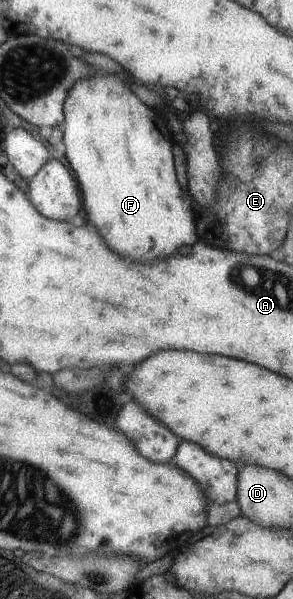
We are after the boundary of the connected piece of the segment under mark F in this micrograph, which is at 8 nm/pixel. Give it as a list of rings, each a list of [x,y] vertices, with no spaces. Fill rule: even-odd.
[[[95,70],[86,78],[79,78],[68,90],[63,100],[63,135],[62,142],[65,149],[65,157],[75,173],[79,189],[81,191],[81,205],[83,211],[87,213],[87,219],[91,223],[95,223],[95,229],[99,235],[103,235],[103,239],[107,241],[109,249],[115,251],[121,257],[133,259],[133,261],[153,261],[153,259],[163,259],[169,257],[173,253],[179,251],[179,247],[183,245],[191,245],[198,240],[195,227],[195,213],[192,208],[192,197],[188,190],[181,189],[177,179],[175,178],[175,167],[173,166],[173,153],[171,147],[174,144],[172,135],[166,127],[165,119],[160,115],[158,110],[147,107],[129,88],[123,83],[120,75],[107,74],[103,71]]]

